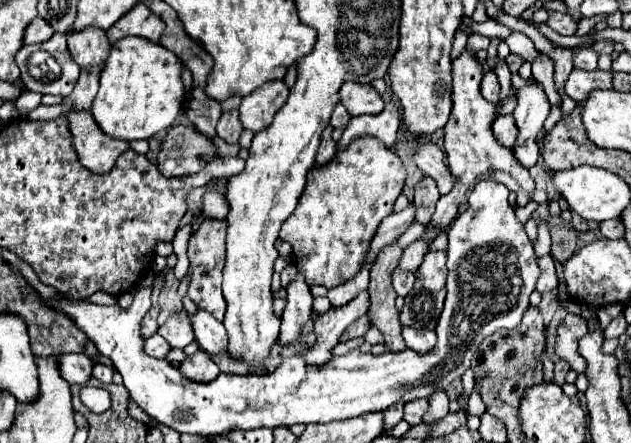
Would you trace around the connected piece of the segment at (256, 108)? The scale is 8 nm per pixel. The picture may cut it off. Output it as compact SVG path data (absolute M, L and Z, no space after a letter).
M270 81L268 85L262 85L256 89L256 93L250 93L240 103L240 123L244 129L250 129L254 133L266 129L276 111L286 103L290 89L284 85L284 81Z

